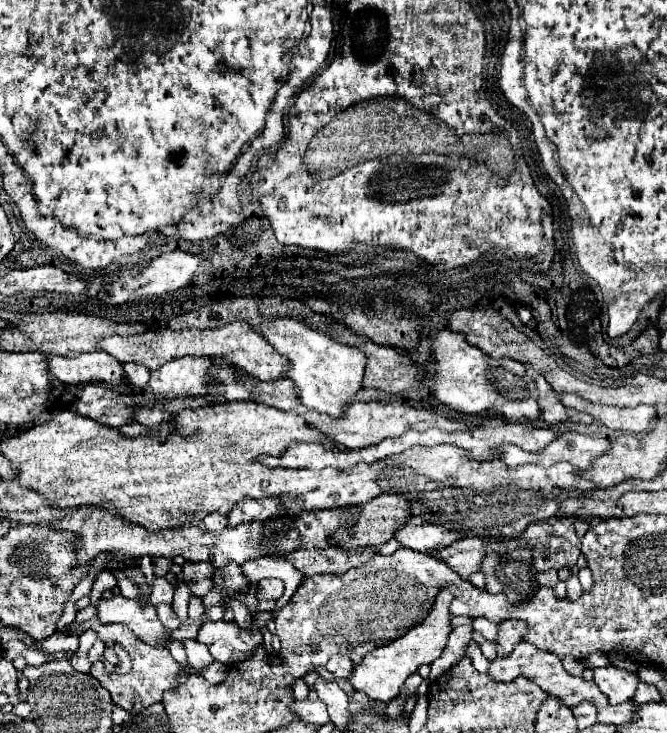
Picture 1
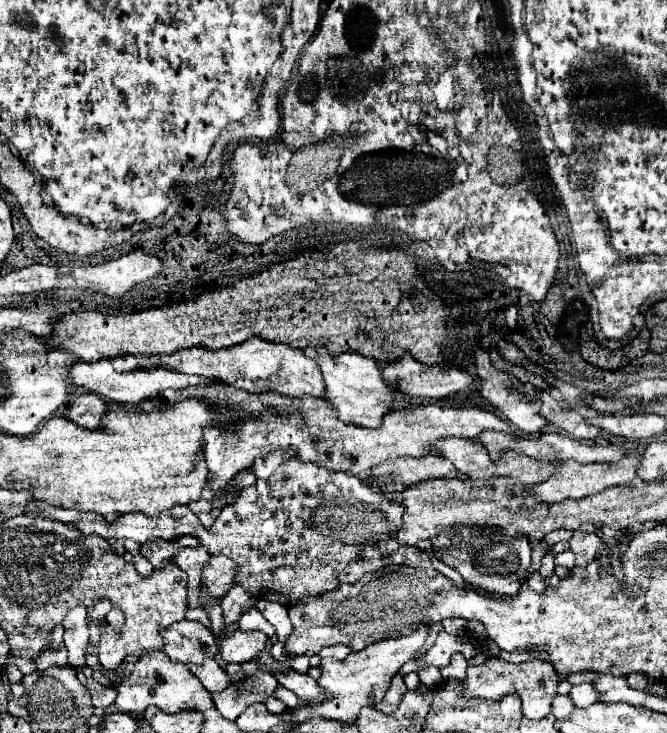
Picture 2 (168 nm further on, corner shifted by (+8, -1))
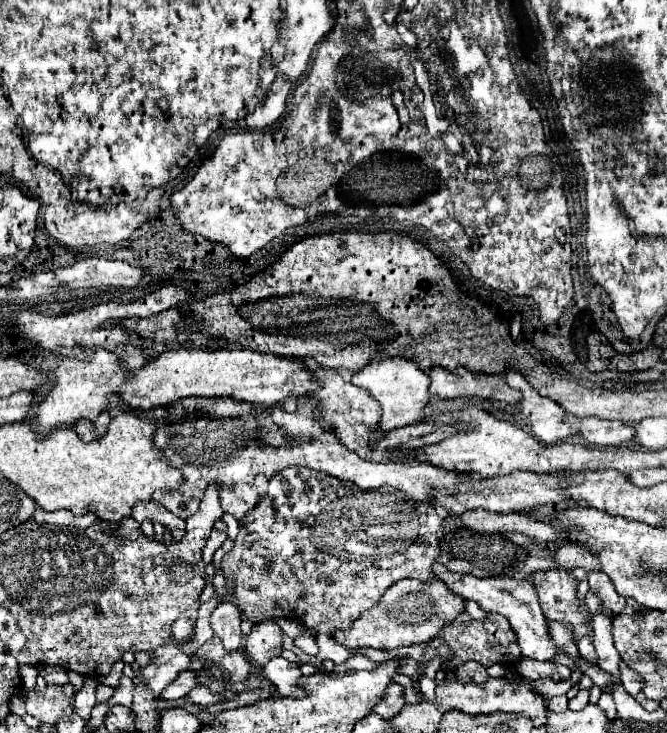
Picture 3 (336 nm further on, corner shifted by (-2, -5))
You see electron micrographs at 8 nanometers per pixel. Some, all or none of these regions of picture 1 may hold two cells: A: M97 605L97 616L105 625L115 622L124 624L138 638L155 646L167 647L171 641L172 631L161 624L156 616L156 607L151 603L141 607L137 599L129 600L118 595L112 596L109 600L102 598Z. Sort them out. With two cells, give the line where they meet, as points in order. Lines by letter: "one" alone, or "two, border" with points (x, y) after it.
A: one

